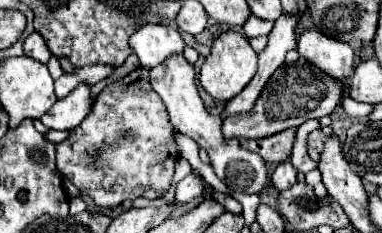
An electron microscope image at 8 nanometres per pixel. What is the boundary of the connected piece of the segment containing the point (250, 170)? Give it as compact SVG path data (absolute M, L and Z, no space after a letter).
M174 55L160 63L158 67L150 69L150 85L160 95L168 109L170 123L176 131L182 135L192 137L202 149L206 149L210 163L214 167L214 173L220 177L220 181L226 183L230 191L238 193L256 193L260 195L268 185L268 167L260 155L254 151L248 151L238 145L238 139L224 139L222 135L222 119L218 115L210 115L204 107L204 101L200 99L196 79L194 79L194 67L184 59L184 55Z

